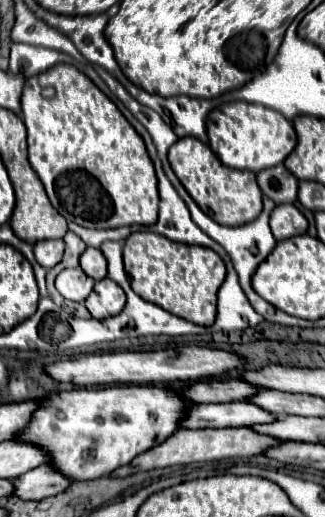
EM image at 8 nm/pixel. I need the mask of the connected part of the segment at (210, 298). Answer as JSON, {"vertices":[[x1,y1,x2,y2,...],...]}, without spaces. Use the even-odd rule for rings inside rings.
{"vertices":[[131,233,123,243,125,271,131,289,145,301,175,313,197,325,213,325,217,309,217,291,225,281,225,263,221,257,201,245,175,243,157,233]]}

